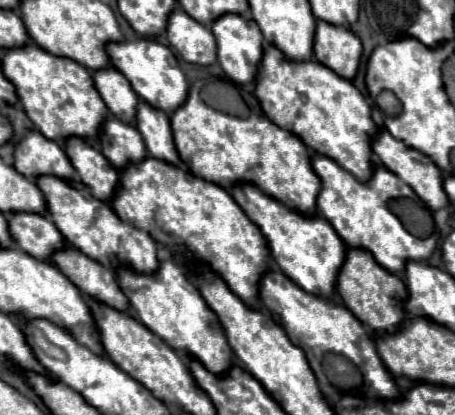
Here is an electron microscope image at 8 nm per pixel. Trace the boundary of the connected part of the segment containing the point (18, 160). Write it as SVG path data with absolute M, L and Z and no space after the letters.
M36 129L26 131L26 135L16 143L14 169L28 179L36 179L38 175L70 179L74 175L74 167L70 165L70 159L60 149L60 145L46 139Z

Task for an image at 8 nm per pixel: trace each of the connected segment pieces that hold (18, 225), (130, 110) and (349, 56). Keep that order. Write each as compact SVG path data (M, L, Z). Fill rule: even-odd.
M10 213L8 231L16 245L36 259L50 259L50 255L66 243L54 223L40 213Z
M104 67L104 69L94 71L92 79L108 111L120 121L134 125L134 111L138 105L138 95L130 87L128 79L114 67Z
M316 23L314 57L344 79L352 79L358 71L362 55L360 39L346 27Z

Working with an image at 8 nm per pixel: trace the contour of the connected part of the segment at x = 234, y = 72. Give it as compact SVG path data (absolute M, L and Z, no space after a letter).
M226 13L226 15L220 15L212 23L210 31L216 37L218 63L224 69L224 73L236 83L252 83L254 75L258 71L260 57L262 57L262 33L260 33L256 21L236 15L236 13Z

